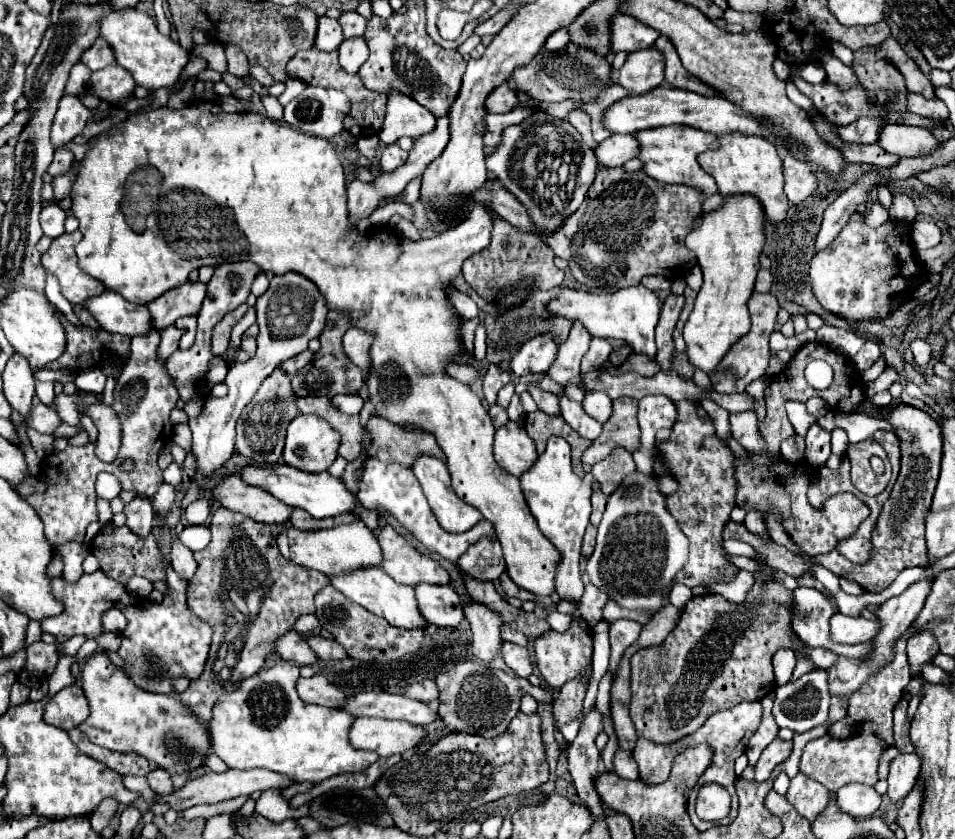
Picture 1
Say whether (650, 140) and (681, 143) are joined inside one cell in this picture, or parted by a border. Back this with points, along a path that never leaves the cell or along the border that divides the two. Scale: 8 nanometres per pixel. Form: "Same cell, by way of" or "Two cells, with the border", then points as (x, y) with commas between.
Same cell, by way of (667, 138)

